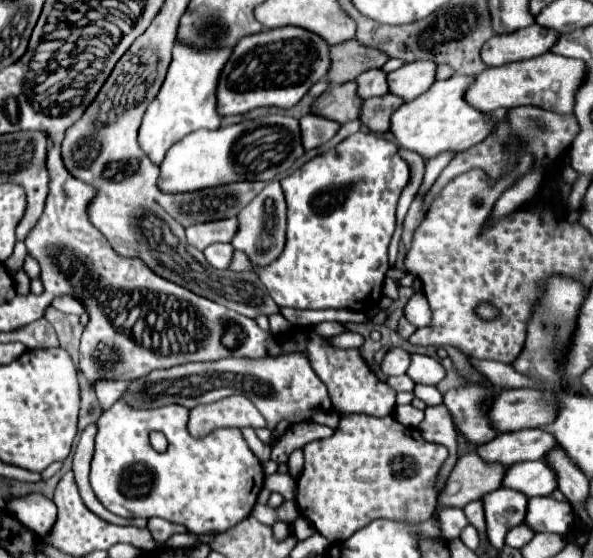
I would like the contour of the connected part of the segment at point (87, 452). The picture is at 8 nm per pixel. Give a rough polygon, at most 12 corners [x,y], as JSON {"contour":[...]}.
{"contour":[[97,422],[89,424],[73,456],[73,472],[85,506],[119,526],[137,526],[109,512],[93,494],[89,464]]}

